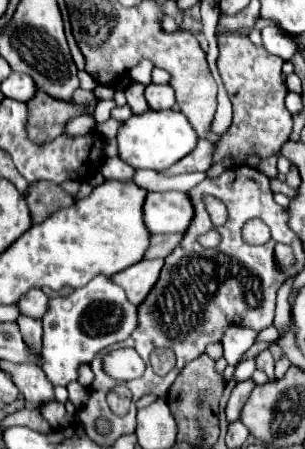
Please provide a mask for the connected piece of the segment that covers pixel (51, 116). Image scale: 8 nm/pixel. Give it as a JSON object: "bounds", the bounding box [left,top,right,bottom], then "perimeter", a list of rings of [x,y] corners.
{"bounds":[28,91,86,143],"perimeter":[[[38,91],[36,97],[28,101],[28,109],[30,109],[28,133],[34,143],[46,143],[48,139],[56,139],[58,135],[64,133],[66,123],[72,117],[86,113],[84,105],[54,99],[44,91]]]}

